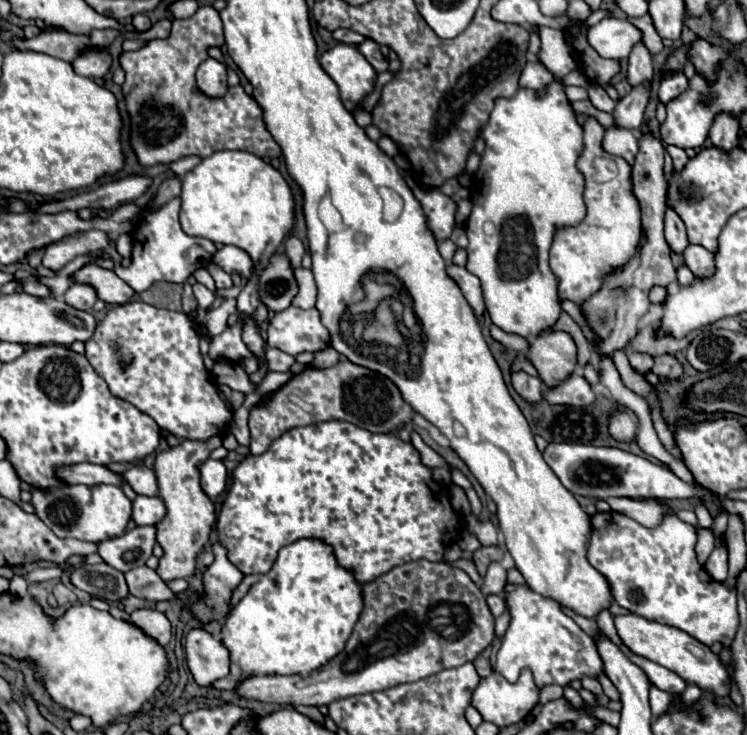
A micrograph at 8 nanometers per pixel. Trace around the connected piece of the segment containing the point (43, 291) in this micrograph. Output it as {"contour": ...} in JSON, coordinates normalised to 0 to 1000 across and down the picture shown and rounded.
{"contour":[[[35,381],[35,384],[32,384],[32,395],[35,395],[37,400],[54,403],[54,405],[62,405],[62,403],[70,400],[70,395],[67,395],[62,386],[51,384],[51,381]]]}

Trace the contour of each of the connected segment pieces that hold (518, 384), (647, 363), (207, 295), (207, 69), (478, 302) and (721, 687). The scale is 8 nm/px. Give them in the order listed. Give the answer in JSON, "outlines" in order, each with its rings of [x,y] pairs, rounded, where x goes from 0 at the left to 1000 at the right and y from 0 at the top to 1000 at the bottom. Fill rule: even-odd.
{"outlines":[[[[691,506],[685,509],[685,525],[707,550],[723,550],[728,544],[723,514],[707,512],[704,506]]],[[[841,479],[841,490],[843,490],[843,498],[857,506],[857,509],[865,509],[873,503],[876,498],[876,487],[870,482],[862,482],[862,479]]],[[[262,384],[262,386],[257,386],[257,397],[260,397],[260,403],[262,403],[262,408],[265,408],[265,414],[268,414],[268,419],[278,419],[284,411],[286,411],[286,400],[276,392],[276,389],[270,389],[268,384]]],[[[278,79],[273,87],[268,87],[262,101],[262,120],[278,133],[297,133],[305,122],[303,112],[303,90],[295,87],[286,79]]],[[[600,359],[597,370],[600,370],[600,376],[613,386],[613,392],[616,392],[618,400],[621,400],[621,405],[624,405],[627,414],[632,416],[635,427],[645,435],[648,411],[645,411],[645,392],[643,392],[643,381],[637,381],[637,376],[632,376],[624,365],[610,362],[610,359]]],[[[838,835],[838,838],[822,838],[822,852],[825,860],[830,865],[830,871],[835,873],[835,879],[841,879],[849,890],[862,893],[900,914],[905,914],[908,920],[913,920],[918,928],[929,928],[934,931],[942,941],[950,941],[956,947],[975,947],[977,941],[977,928],[975,928],[975,914],[972,906],[964,903],[961,893],[950,887],[948,879],[937,876],[934,871],[929,871],[926,865],[921,865],[918,860],[892,852],[892,849],[881,849],[881,846],[870,846],[859,838],[851,835]]]]}

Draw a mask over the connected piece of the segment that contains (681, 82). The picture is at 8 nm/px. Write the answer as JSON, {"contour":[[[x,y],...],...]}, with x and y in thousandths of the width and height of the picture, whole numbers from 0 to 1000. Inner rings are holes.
{"contour":[[[902,101],[900,106],[889,106],[881,114],[881,133],[886,141],[897,141],[905,136],[913,125],[921,122],[921,109],[916,101]]]}

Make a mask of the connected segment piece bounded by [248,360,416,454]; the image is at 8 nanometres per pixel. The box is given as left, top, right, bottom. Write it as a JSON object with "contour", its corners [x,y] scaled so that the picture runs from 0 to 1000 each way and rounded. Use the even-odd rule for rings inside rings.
{"contour":[[[469,490],[452,493],[436,503],[410,501],[404,509],[391,512],[383,525],[367,533],[356,550],[343,550],[335,558],[335,615],[353,618],[359,607],[380,588],[396,580],[412,580],[436,571],[463,571],[495,588],[527,590],[533,582],[549,577],[554,563],[554,555],[538,541],[533,525],[501,503],[471,495]]]}

